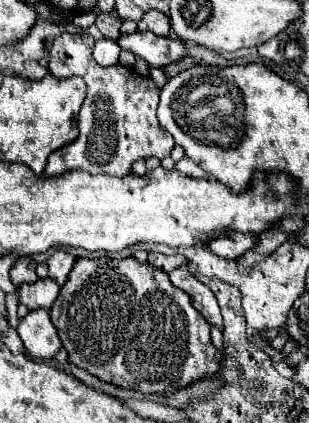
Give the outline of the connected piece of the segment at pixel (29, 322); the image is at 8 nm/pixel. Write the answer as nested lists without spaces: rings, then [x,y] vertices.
[[[46,309],[30,311],[24,319],[20,319],[16,331],[24,341],[26,355],[32,359],[50,361],[62,349],[62,343]]]

